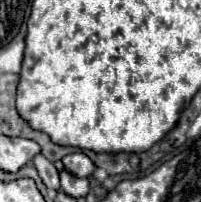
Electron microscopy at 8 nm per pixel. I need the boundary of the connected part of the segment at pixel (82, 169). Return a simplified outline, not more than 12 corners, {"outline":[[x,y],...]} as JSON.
{"outline":[[84,152],[64,156],[62,164],[76,178],[88,178],[94,164]]}

